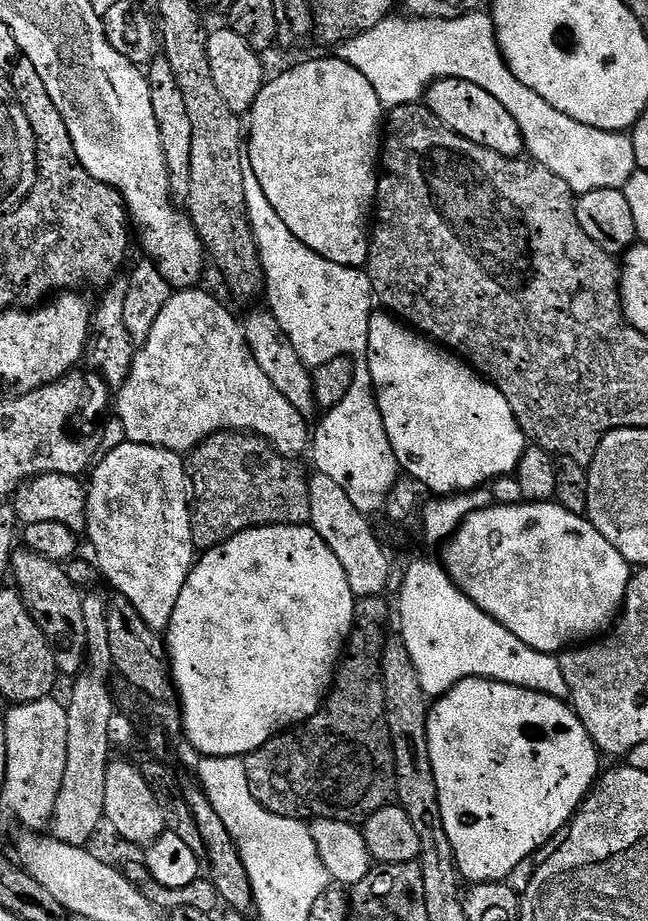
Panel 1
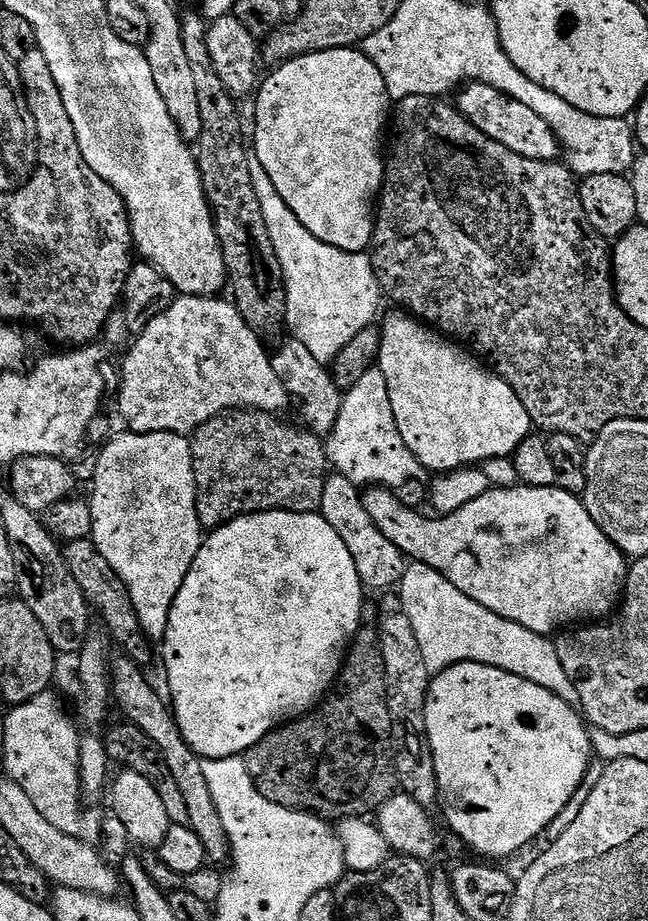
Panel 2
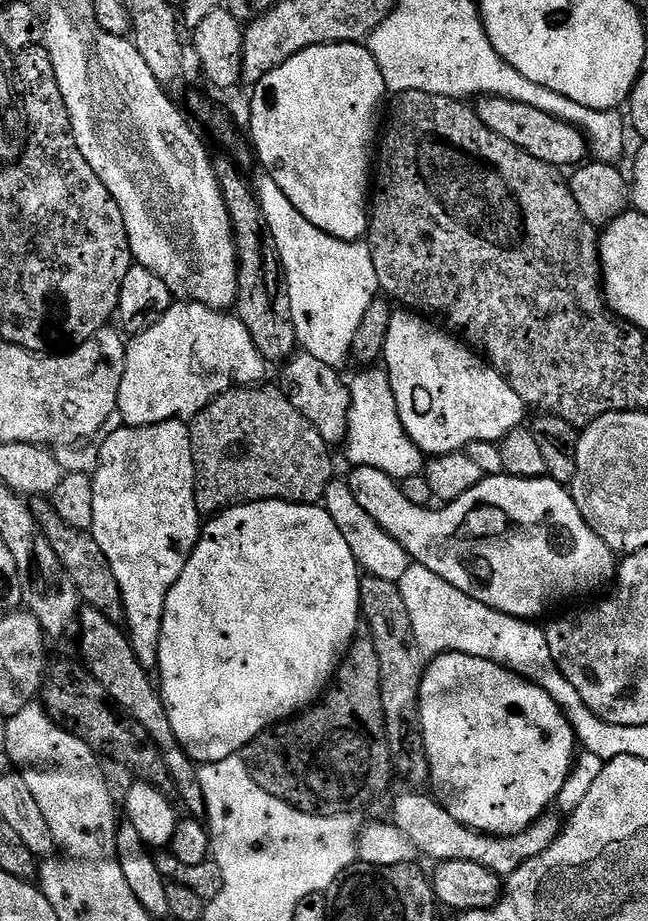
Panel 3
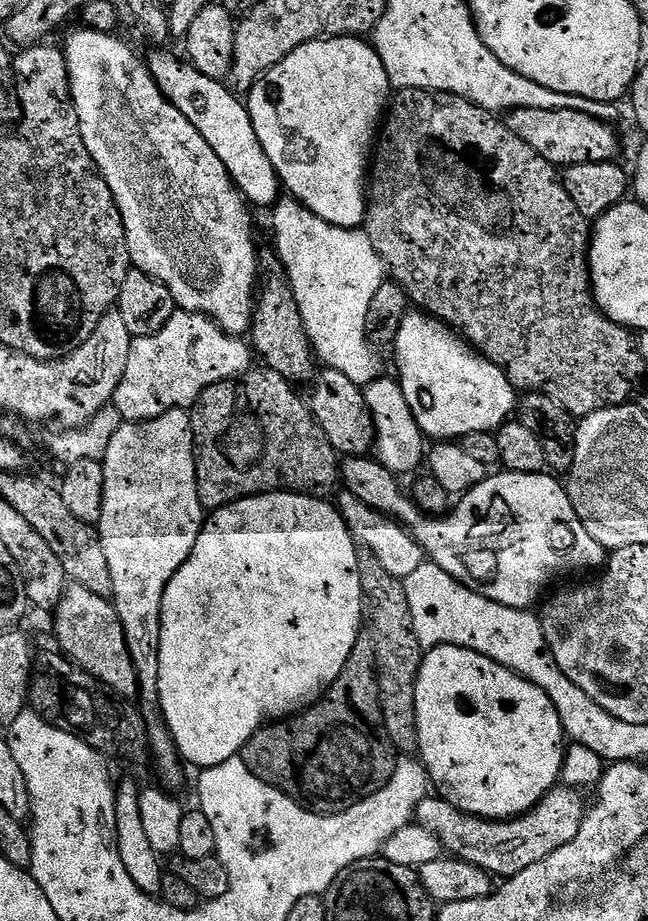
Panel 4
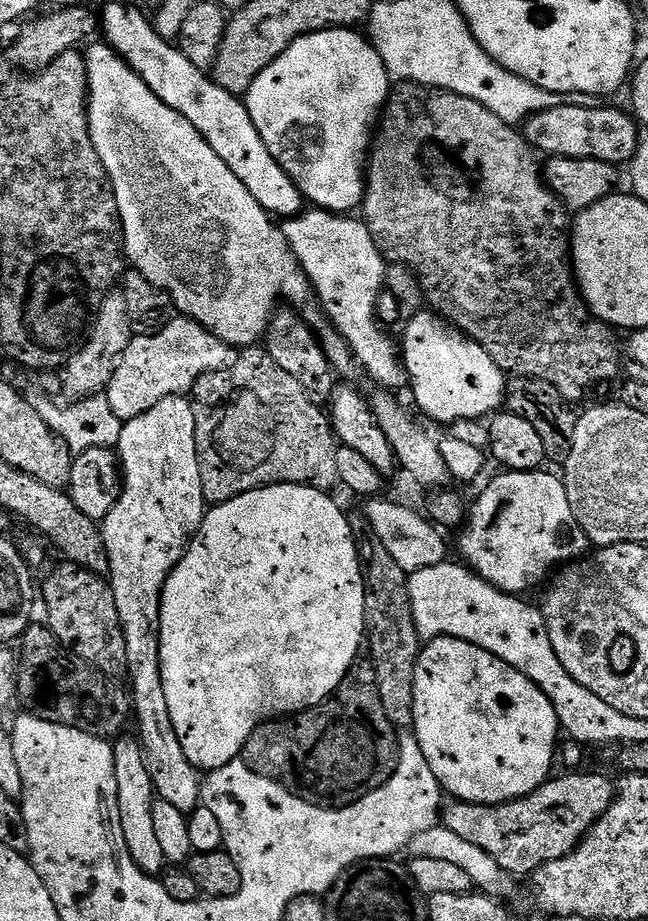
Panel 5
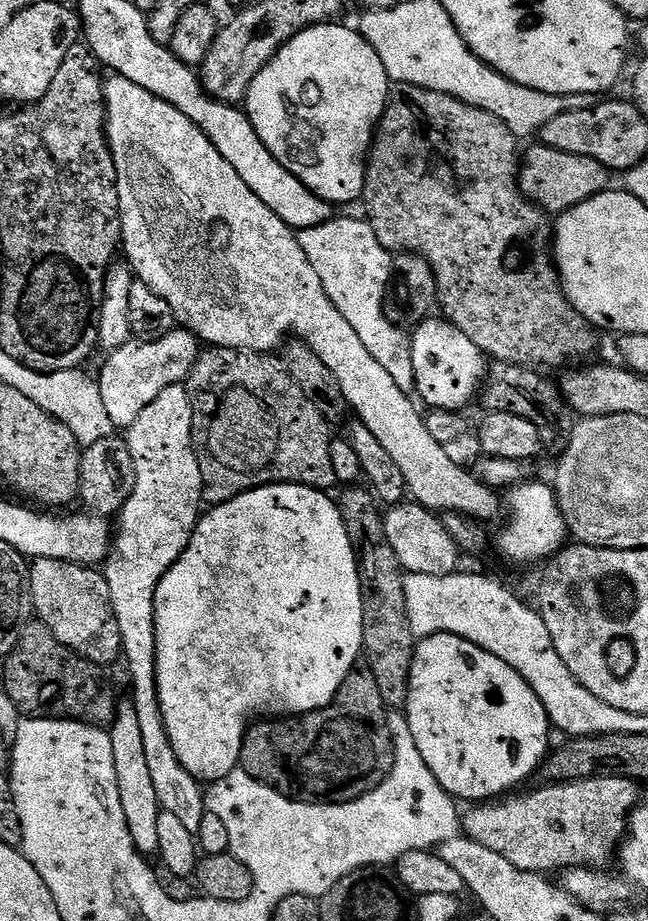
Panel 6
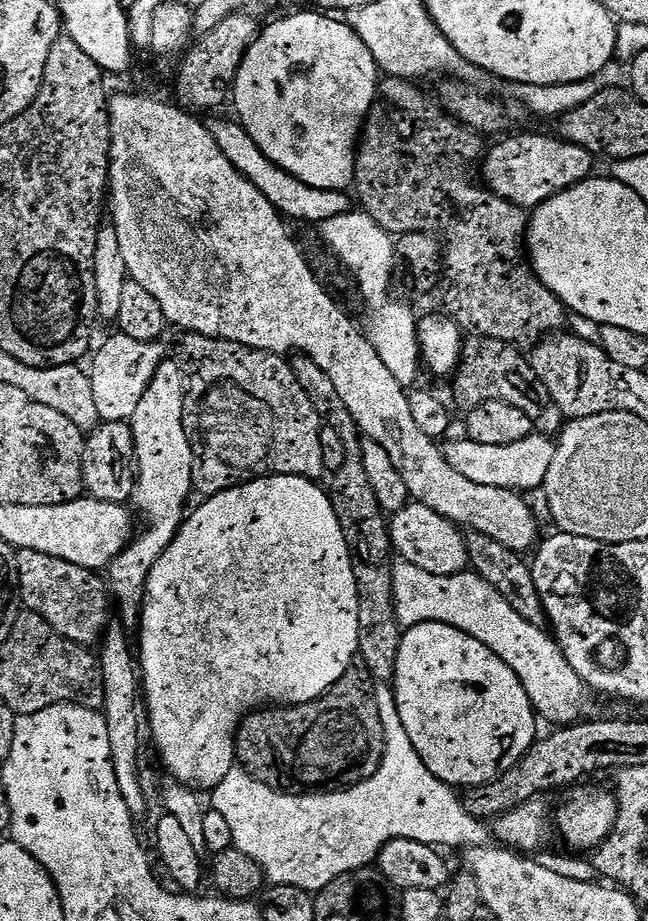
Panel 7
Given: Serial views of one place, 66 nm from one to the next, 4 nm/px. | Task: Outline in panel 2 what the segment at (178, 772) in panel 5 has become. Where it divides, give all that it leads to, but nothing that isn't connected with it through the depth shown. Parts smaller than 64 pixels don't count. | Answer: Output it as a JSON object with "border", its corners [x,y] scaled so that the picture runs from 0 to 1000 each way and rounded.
{"border":[[[191,467],[187,473],[176,474],[156,489],[154,496],[148,495],[145,501],[148,512],[139,522],[139,529],[142,529],[142,541],[139,540],[142,578],[139,585],[154,604],[164,606],[164,610],[170,610],[170,619],[176,619],[176,623],[182,623],[182,628],[194,636],[194,641],[201,645],[201,654],[207,654],[207,662],[213,667],[213,675],[219,680],[222,689],[235,697],[252,696],[256,680],[262,675],[265,655],[312,590],[312,570],[302,553],[302,520],[299,519],[299,502],[296,501],[296,479],[289,472],[276,469],[205,469]]]}

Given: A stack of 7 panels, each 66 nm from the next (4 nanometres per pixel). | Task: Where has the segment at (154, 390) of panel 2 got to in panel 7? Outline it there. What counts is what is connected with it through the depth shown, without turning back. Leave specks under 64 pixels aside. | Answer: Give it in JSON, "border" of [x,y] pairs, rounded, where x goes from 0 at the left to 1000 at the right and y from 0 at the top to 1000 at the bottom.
{"border":[[[177,363],[154,379],[147,379],[140,388],[139,407],[144,415],[145,432],[151,439],[156,457],[202,457],[207,445],[213,445],[213,436],[219,436],[219,428],[231,419],[241,403],[256,390],[252,372],[213,371],[190,363]]]}

